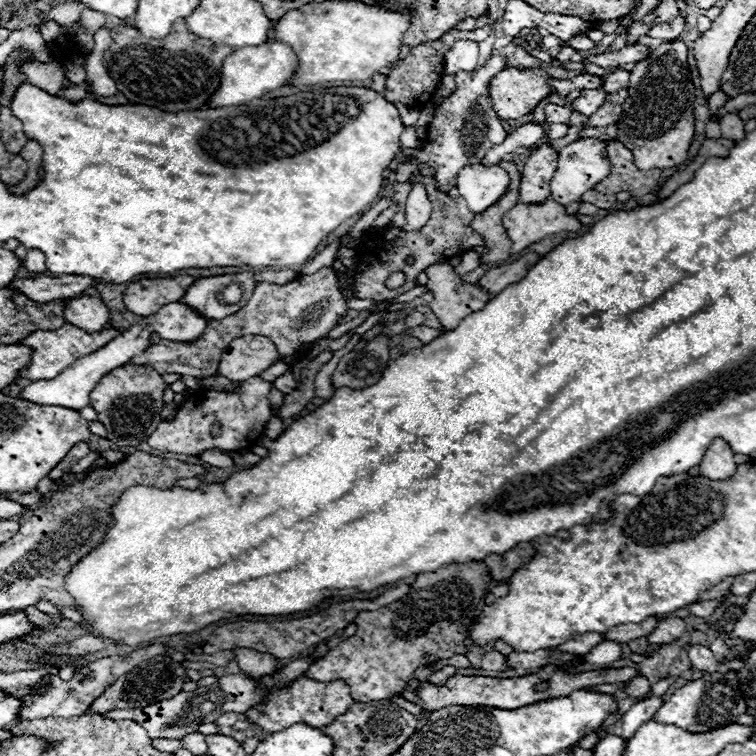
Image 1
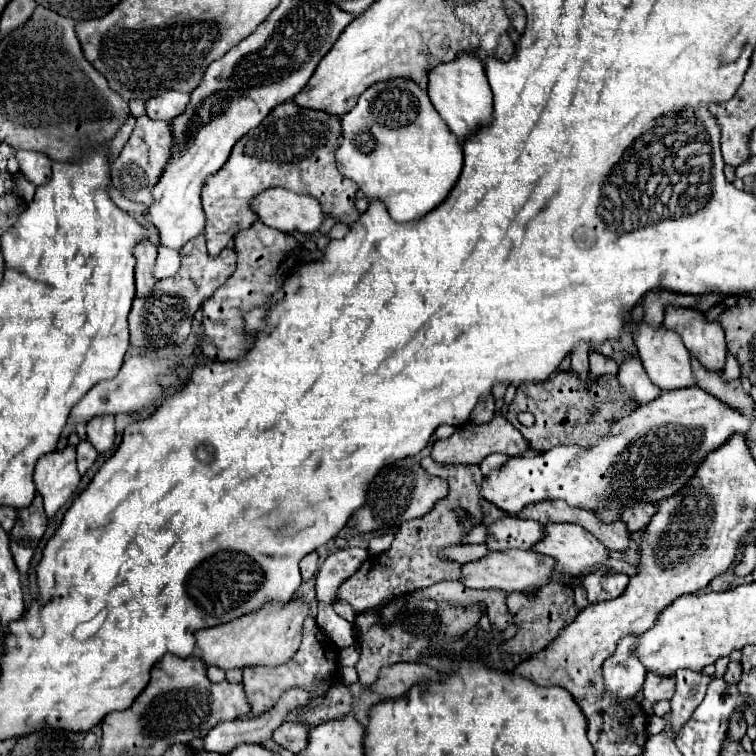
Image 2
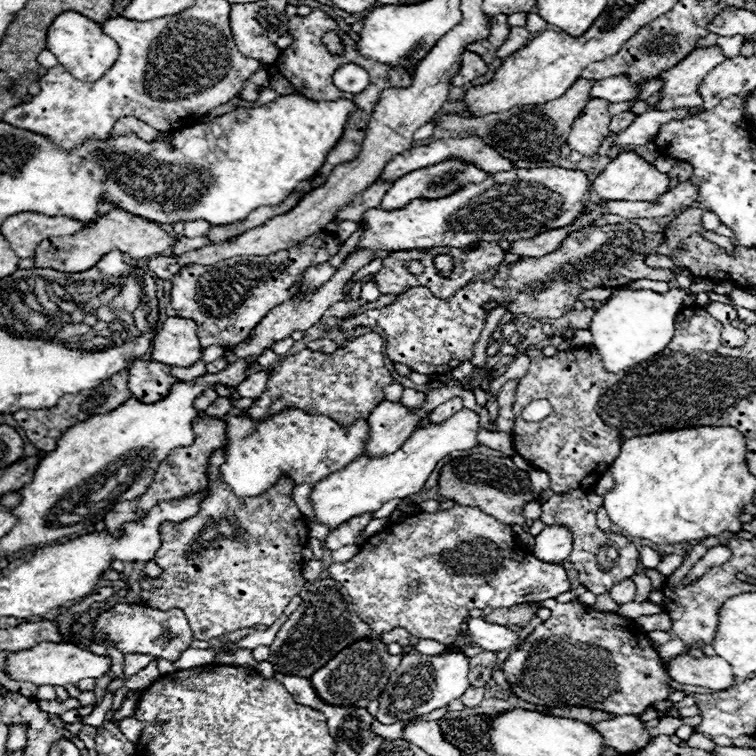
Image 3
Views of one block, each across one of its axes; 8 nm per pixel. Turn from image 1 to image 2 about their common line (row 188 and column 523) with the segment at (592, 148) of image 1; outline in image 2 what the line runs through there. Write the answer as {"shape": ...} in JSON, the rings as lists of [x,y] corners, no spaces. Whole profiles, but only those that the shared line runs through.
{"shape":[[[504,550],[504,552],[488,552],[484,558],[476,562],[462,564],[460,582],[472,590],[498,588],[510,594],[510,592],[524,592],[530,586],[548,584],[552,572],[554,572],[554,560],[550,556],[542,556],[532,550]]]}

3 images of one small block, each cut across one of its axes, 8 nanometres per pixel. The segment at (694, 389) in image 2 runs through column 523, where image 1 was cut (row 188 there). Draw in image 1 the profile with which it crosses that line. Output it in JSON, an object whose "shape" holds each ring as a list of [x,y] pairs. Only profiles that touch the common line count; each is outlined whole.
{"shape":[[[472,164],[460,170],[458,174],[458,192],[466,200],[470,212],[480,214],[504,196],[510,186],[508,174],[500,166],[482,168],[480,164]]]}

